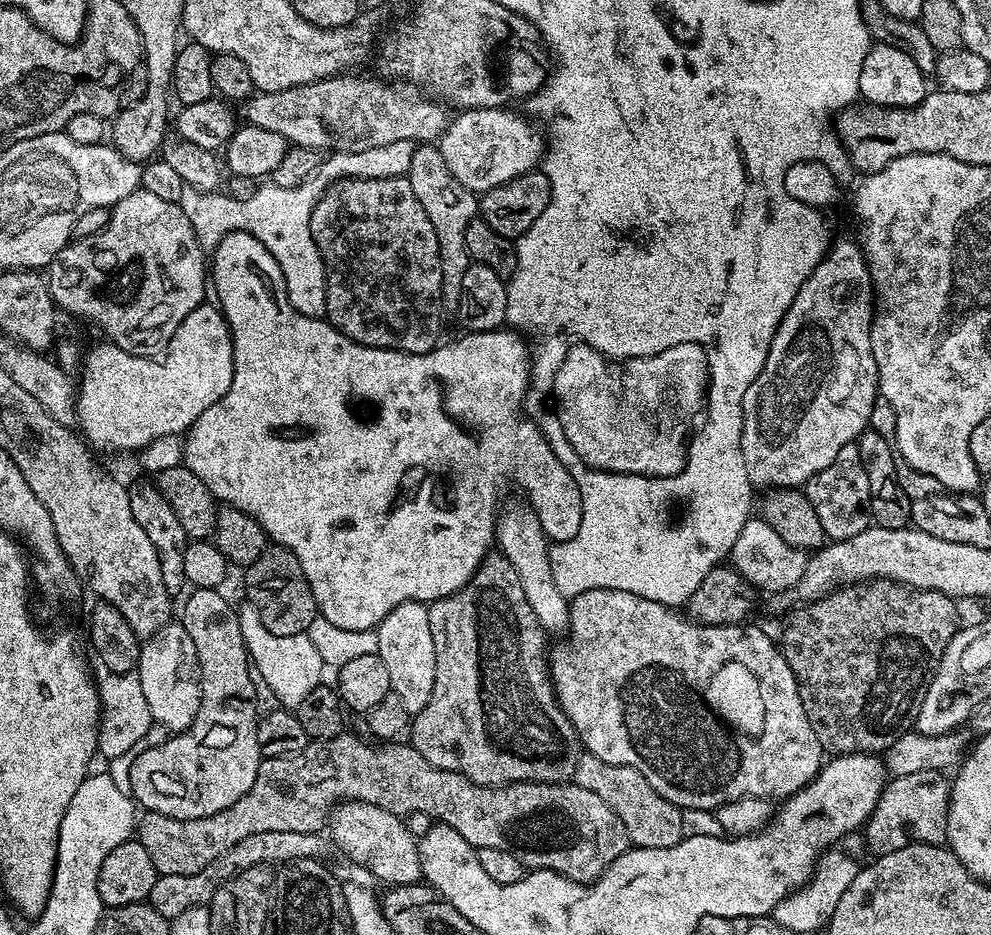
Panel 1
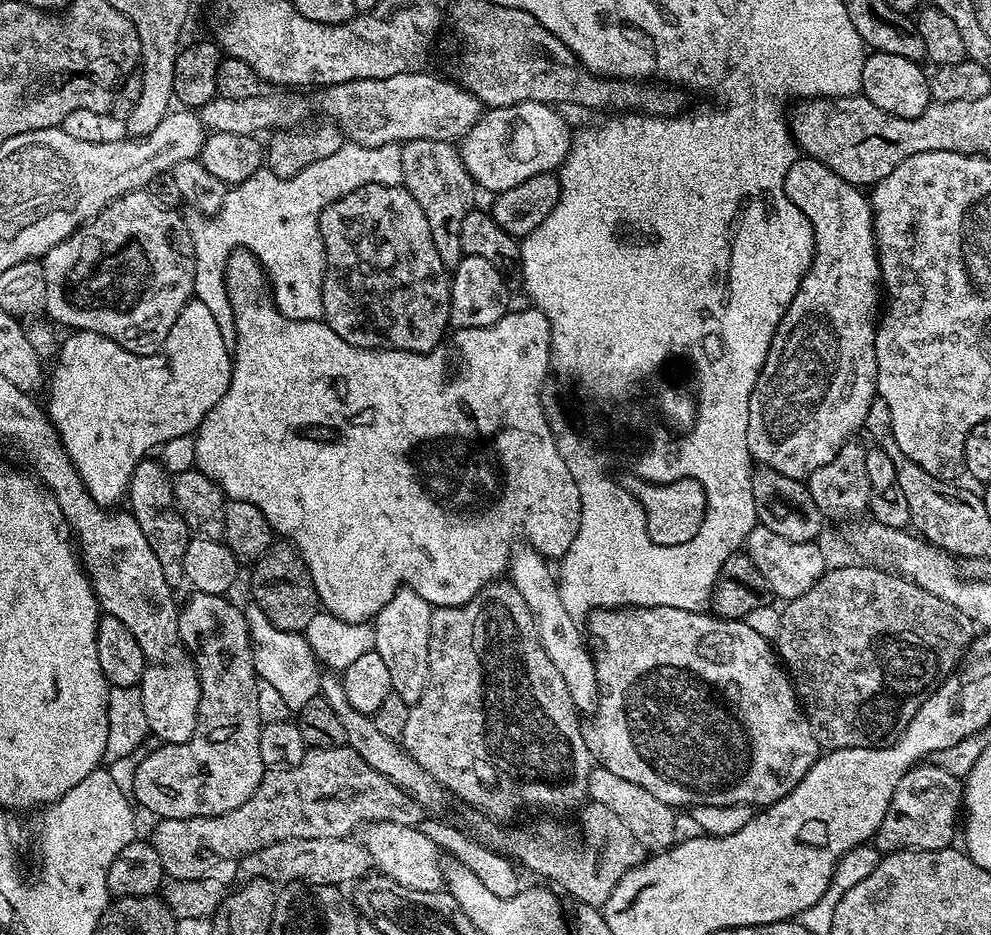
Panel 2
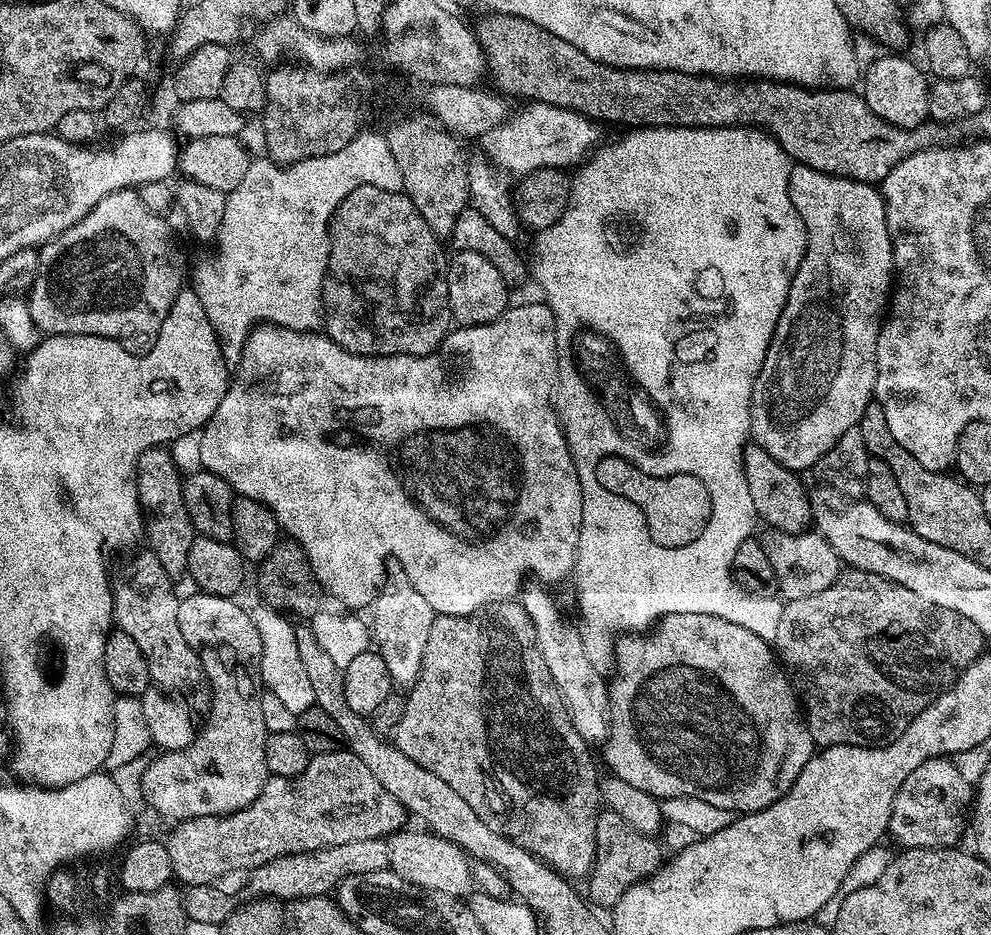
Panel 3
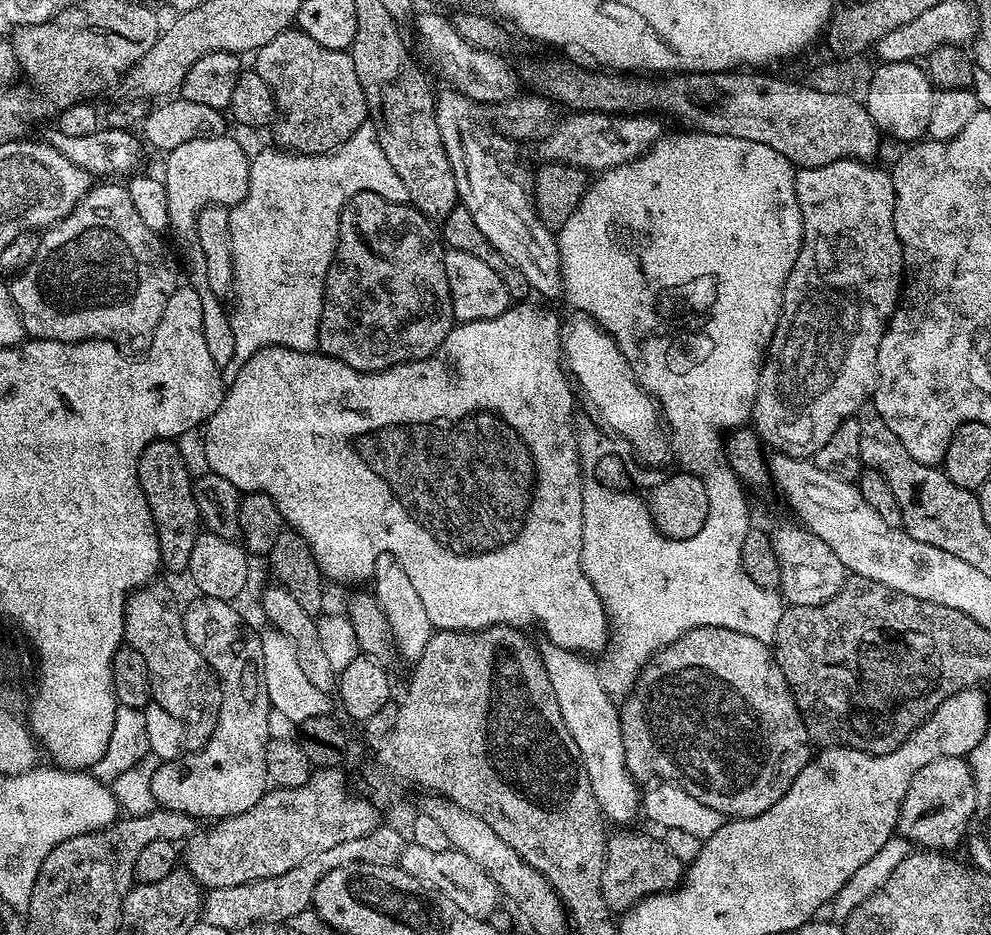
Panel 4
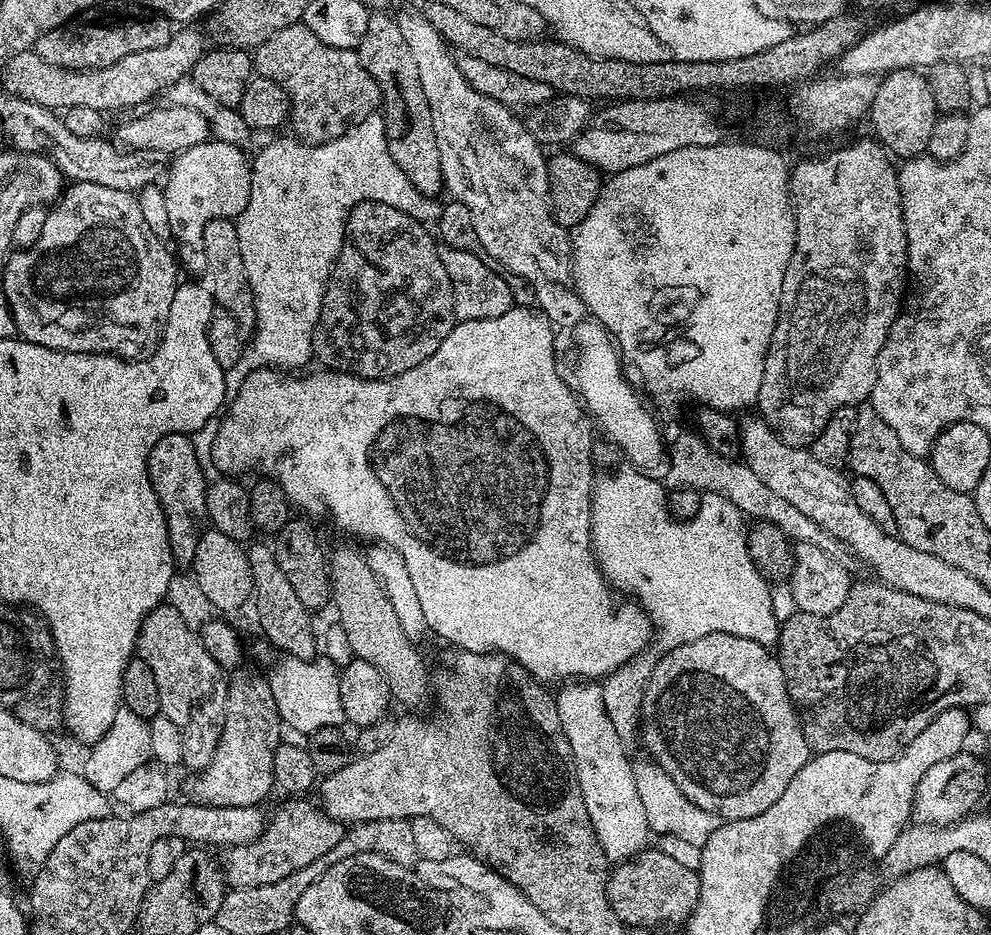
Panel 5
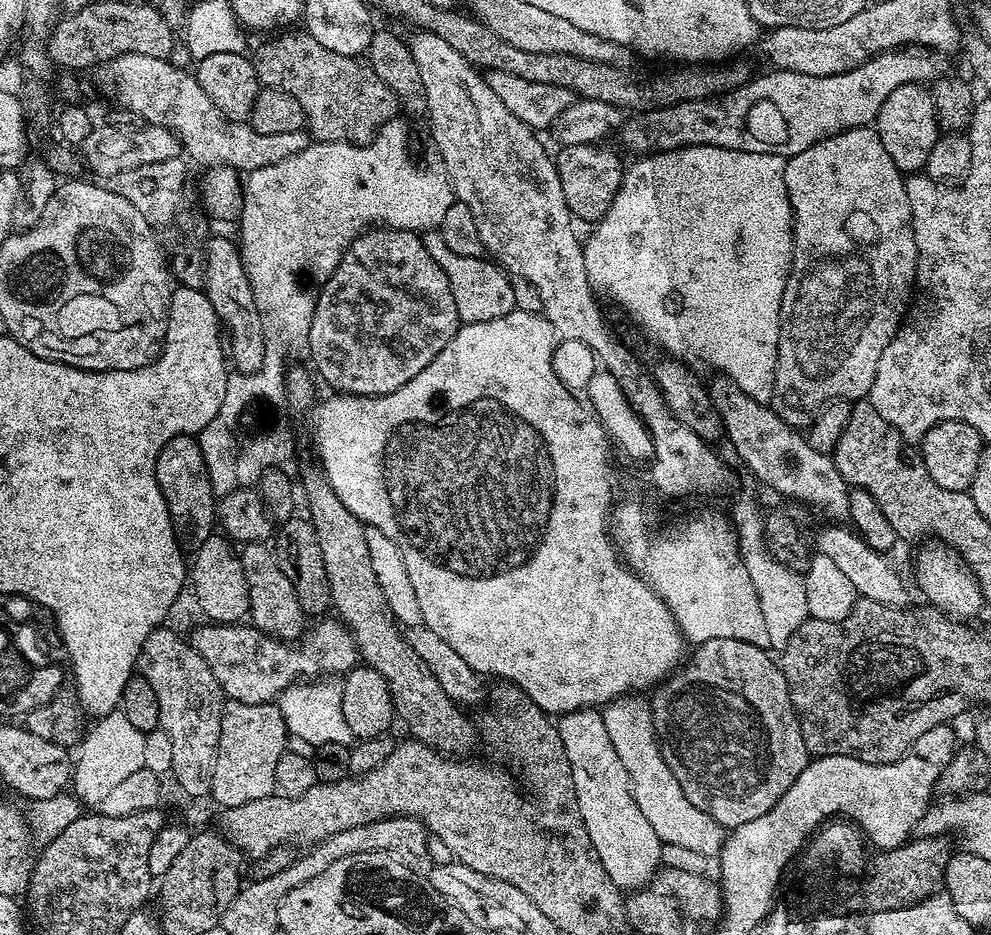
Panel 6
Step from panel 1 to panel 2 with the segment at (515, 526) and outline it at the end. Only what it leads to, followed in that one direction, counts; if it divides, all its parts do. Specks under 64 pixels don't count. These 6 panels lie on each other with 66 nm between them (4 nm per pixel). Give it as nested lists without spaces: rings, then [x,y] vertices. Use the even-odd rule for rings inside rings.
[[[527,546],[517,547],[508,557],[506,569],[507,579],[522,594],[526,606],[530,606],[530,614],[536,623],[542,646],[554,662],[558,674],[562,674],[562,682],[566,682],[566,690],[570,690],[570,698],[574,702],[577,713],[591,714],[596,711],[596,699],[599,696],[596,682],[596,667],[592,662],[592,654],[586,643],[585,633],[578,625],[577,617],[571,616],[562,602],[562,594],[557,573],[547,559],[539,552]]]

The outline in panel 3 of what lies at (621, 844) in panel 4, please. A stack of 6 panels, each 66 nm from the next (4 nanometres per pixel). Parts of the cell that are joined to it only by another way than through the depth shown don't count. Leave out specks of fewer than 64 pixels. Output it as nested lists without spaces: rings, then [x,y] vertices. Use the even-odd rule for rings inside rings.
[[[607,810],[601,811],[596,818],[596,857],[592,863],[592,870],[586,877],[587,899],[597,909],[612,909],[618,898],[622,898],[622,894],[630,890],[630,886],[634,886],[640,880],[648,879],[660,869],[666,860],[664,854],[666,852],[659,839],[634,830],[634,826],[618,818],[618,814]]]

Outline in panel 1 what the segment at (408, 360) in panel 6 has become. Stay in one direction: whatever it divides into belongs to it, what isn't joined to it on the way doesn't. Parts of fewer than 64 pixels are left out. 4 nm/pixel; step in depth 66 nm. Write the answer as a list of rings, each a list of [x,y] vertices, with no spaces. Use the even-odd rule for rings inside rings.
[[[407,176],[394,178],[345,178],[336,181],[320,195],[320,201],[310,214],[310,234],[314,234],[314,242],[324,259],[326,274],[326,319],[329,324],[346,338],[358,342],[367,348],[393,348],[395,352],[413,352],[422,355],[430,352],[441,343],[440,312],[445,311],[442,298],[442,266],[438,250],[438,234],[434,234],[434,226],[430,226],[430,218],[426,218],[426,210],[422,210],[422,202],[414,195]]]

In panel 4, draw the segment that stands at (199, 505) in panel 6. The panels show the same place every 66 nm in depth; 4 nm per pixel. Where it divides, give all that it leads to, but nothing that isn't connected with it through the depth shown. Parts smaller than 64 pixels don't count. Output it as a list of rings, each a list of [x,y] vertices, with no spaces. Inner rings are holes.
[[[175,439],[150,442],[138,458],[138,482],[154,518],[161,565],[168,568],[169,573],[188,571],[194,542],[202,533],[198,506],[194,502],[193,479]]]

